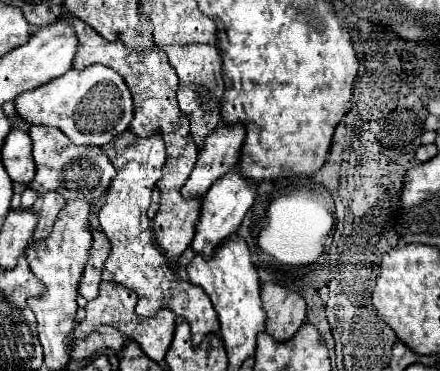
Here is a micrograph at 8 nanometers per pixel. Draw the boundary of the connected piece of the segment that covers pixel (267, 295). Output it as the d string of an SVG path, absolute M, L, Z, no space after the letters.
M262 286L262 304L266 312L266 332L276 342L290 340L306 322L306 302L300 294L274 286Z

